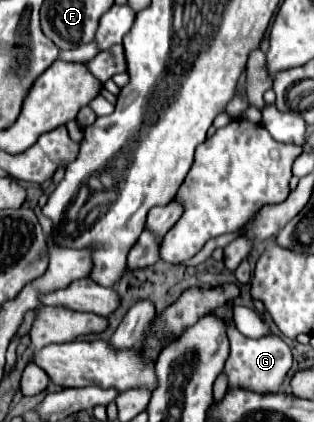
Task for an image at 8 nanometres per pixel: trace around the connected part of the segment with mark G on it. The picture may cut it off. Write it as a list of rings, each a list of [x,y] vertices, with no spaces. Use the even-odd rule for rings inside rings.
[[[229,303],[213,309],[213,315],[217,315],[227,325],[227,337],[231,343],[231,353],[229,353],[229,359],[223,369],[223,375],[227,375],[227,389],[247,389],[247,391],[253,391],[259,395],[281,391],[283,381],[293,365],[293,353],[291,353],[289,345],[277,335],[263,337],[263,339],[249,339],[249,337],[241,335],[235,329],[233,309]]]

